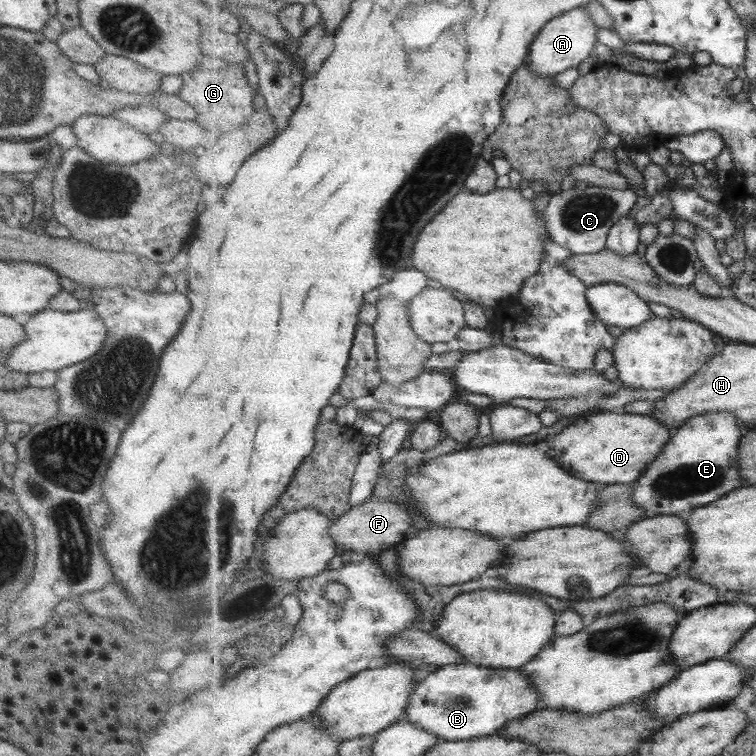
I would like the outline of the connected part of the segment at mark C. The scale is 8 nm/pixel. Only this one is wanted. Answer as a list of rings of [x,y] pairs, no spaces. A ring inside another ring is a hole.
[[[593,186],[579,190],[573,187],[552,197],[544,214],[545,225],[552,239],[569,248],[573,255],[597,254],[607,249],[610,230],[635,208],[637,201],[638,194],[629,188],[613,190]]]

